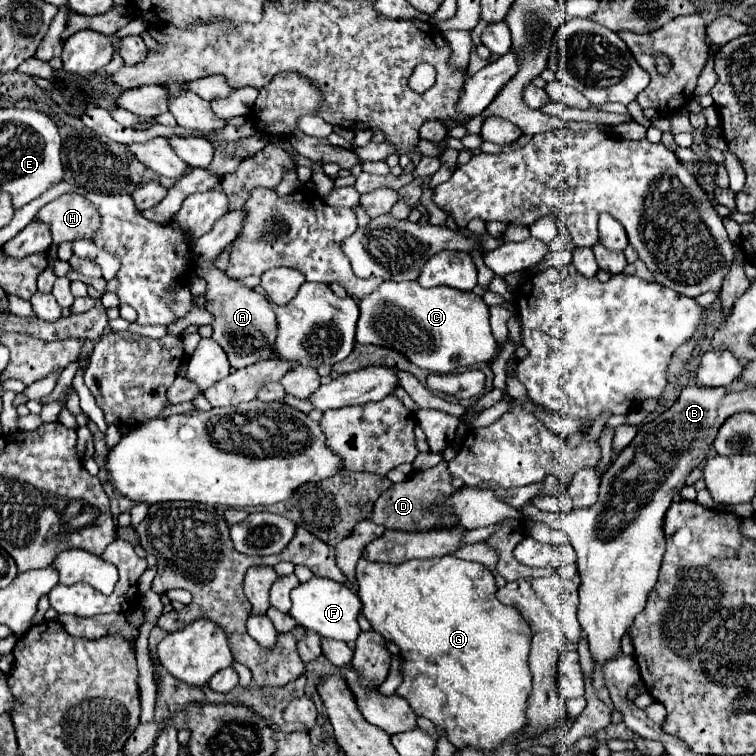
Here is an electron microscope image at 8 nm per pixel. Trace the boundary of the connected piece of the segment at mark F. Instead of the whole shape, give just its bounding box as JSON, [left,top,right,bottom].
[290,576,362,642]

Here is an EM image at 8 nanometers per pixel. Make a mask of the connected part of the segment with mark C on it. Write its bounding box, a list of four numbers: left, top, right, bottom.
[356,282,498,374]

